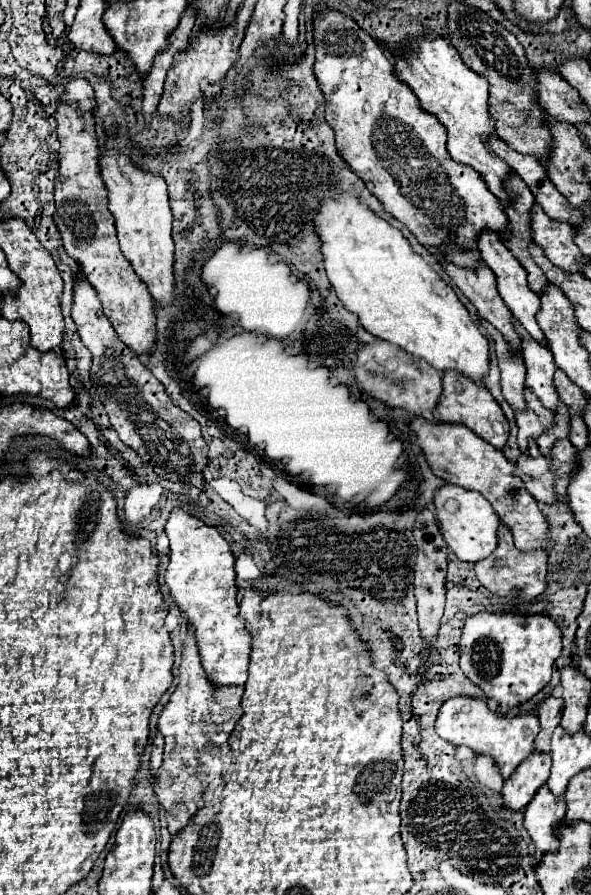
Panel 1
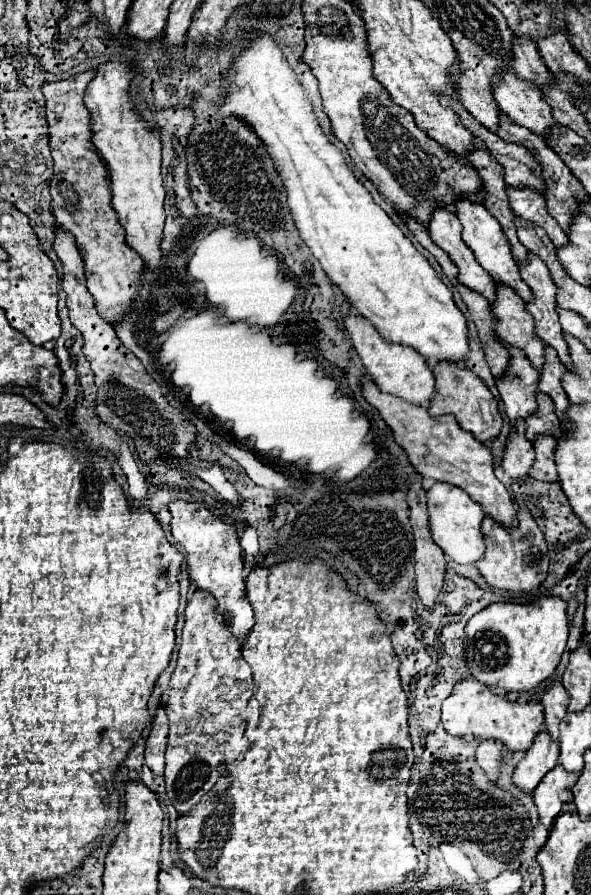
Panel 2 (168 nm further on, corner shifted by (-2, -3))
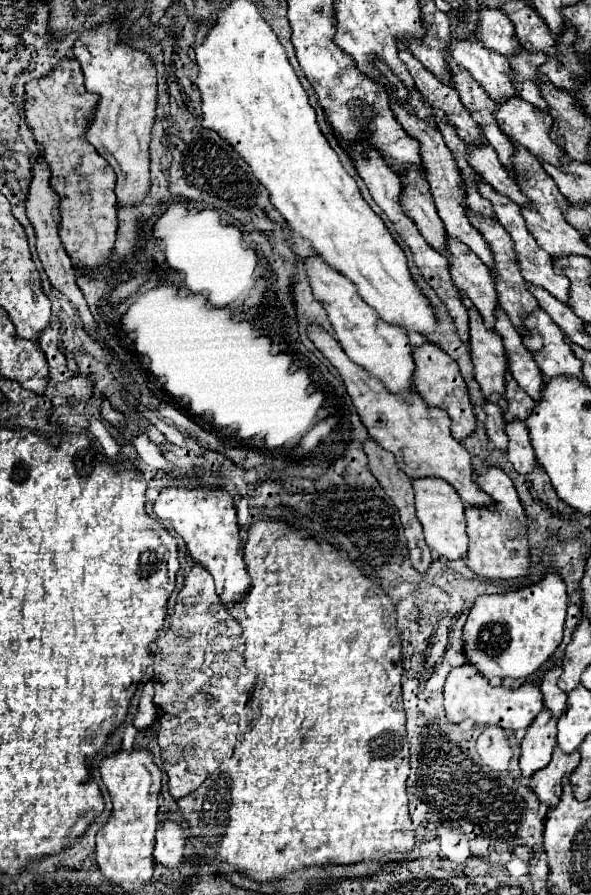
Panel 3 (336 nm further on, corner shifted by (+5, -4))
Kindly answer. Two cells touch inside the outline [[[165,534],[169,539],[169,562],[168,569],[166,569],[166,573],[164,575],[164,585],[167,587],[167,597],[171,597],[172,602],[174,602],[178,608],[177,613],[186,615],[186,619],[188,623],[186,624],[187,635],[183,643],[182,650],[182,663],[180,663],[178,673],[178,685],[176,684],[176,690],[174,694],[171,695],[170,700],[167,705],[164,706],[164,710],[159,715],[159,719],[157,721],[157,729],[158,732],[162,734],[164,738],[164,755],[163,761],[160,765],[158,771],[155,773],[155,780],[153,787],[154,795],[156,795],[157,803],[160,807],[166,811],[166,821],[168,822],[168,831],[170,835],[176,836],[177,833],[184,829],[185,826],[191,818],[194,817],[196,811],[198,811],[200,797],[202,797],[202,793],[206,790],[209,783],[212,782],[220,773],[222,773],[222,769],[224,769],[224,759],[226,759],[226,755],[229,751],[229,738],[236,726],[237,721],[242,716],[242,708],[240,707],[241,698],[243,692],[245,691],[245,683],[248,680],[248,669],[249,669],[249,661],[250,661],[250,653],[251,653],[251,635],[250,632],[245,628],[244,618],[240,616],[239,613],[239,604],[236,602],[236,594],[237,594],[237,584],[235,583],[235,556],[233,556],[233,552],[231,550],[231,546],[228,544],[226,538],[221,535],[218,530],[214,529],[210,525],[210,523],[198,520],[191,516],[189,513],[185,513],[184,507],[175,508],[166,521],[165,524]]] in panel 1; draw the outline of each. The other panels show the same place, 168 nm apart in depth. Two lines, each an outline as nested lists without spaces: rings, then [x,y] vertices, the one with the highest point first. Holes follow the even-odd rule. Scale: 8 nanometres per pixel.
[[[184,507],[175,508],[166,521],[165,534],[169,539],[169,562],[164,575],[167,597],[171,597],[178,608],[177,613],[186,615],[196,638],[199,657],[206,673],[206,678],[215,688],[245,686],[251,653],[251,635],[245,628],[244,618],[240,616],[236,602],[237,584],[235,583],[235,556],[226,538],[210,523],[198,520],[185,513]]]
[[[186,628],[178,685],[157,721],[158,732],[164,738],[164,755],[155,773],[153,792],[159,806],[166,811],[167,828],[172,837],[191,821],[198,811],[202,793],[222,773],[230,735],[242,716],[240,703],[245,691],[244,687],[215,688],[210,684],[200,661],[193,628]]]

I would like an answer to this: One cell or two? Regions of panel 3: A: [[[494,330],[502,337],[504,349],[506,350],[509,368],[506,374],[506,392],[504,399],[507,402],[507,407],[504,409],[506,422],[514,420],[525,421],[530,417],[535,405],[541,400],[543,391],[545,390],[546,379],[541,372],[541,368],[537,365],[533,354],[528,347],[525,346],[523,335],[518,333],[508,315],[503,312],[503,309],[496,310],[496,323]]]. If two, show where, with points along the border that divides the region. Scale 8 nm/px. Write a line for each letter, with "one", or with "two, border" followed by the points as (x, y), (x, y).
A: two, border (509, 371), (512, 378), (536, 402)

